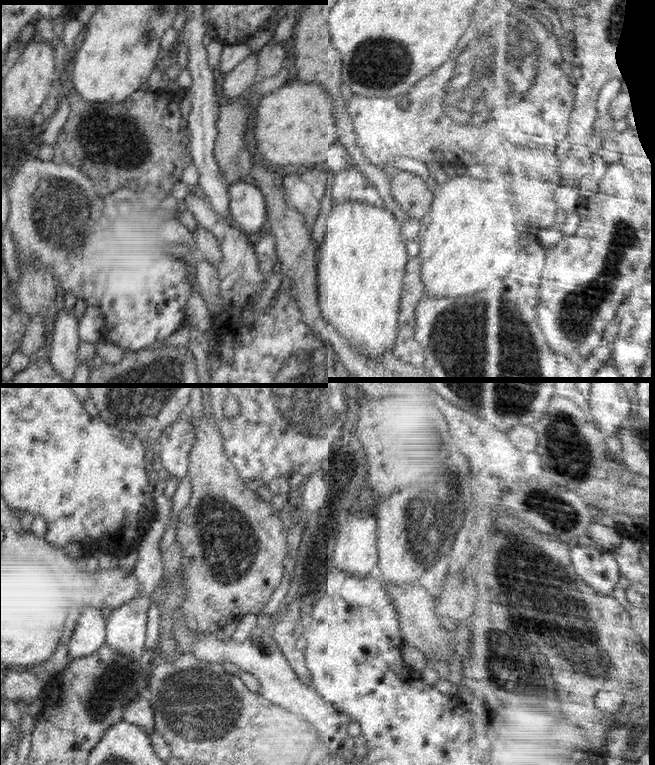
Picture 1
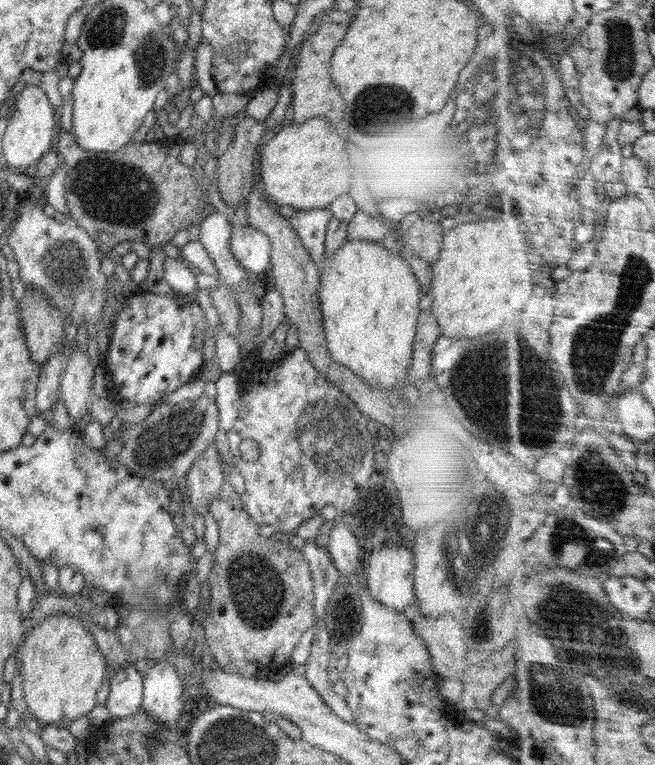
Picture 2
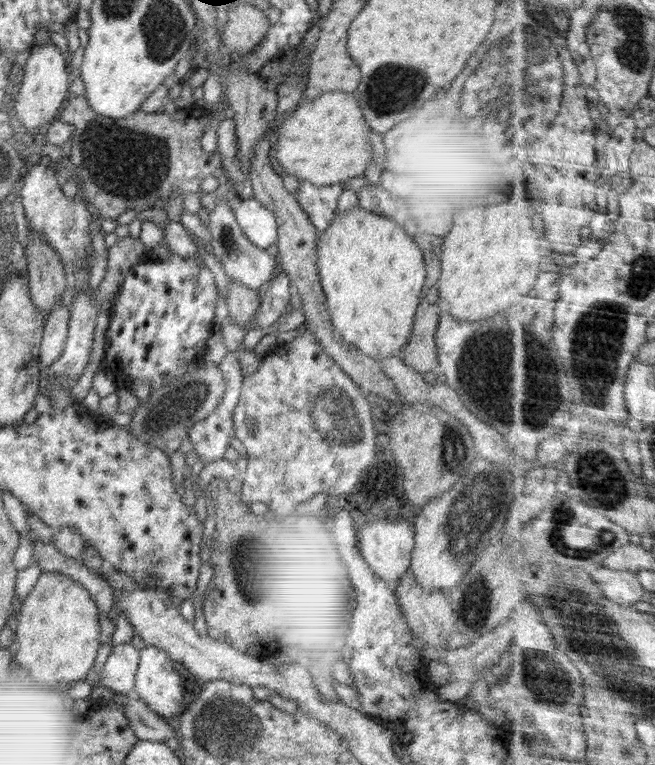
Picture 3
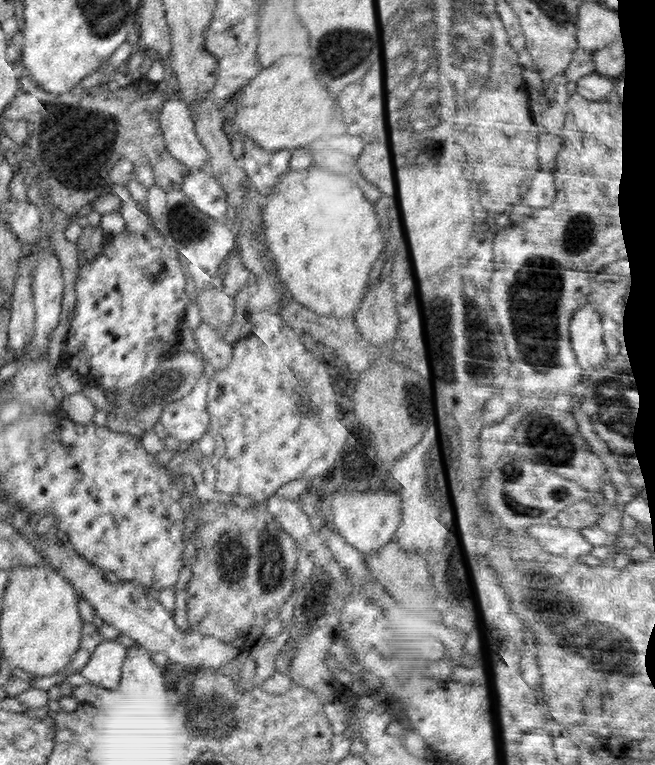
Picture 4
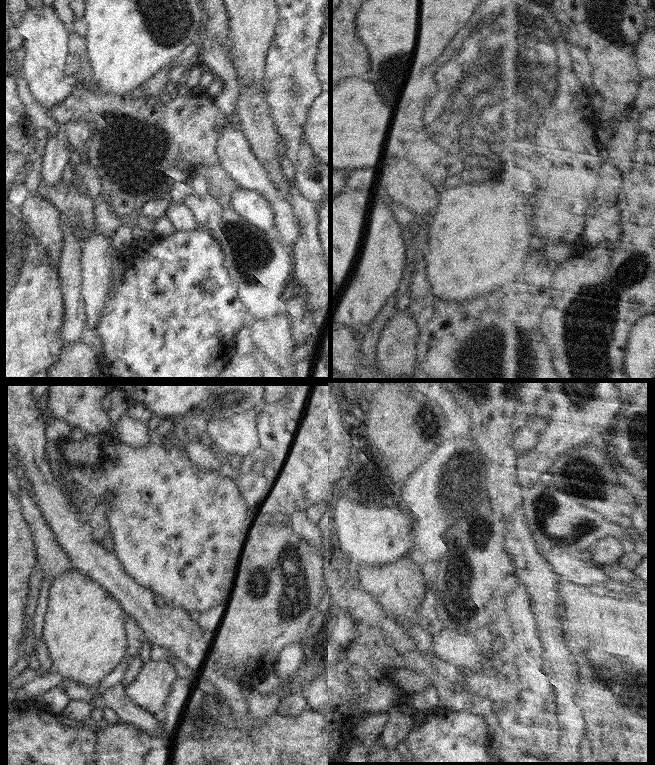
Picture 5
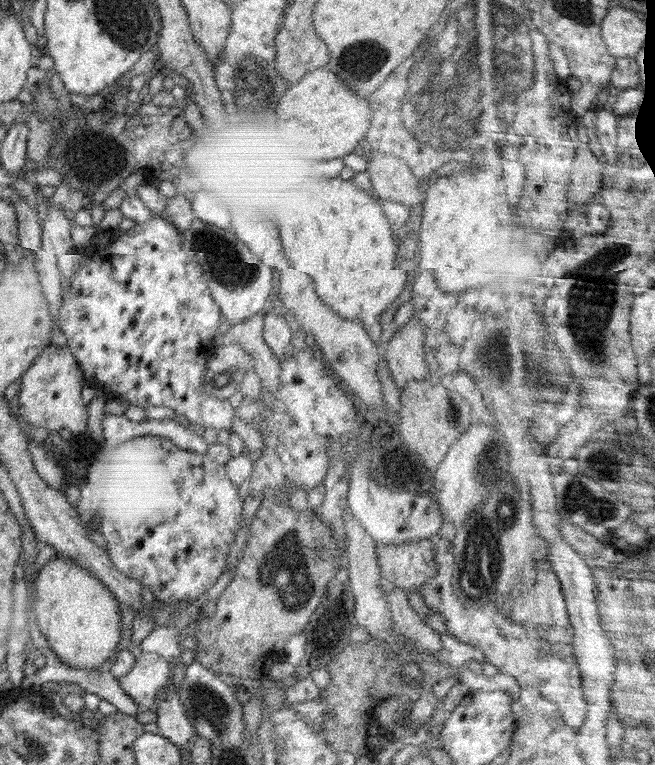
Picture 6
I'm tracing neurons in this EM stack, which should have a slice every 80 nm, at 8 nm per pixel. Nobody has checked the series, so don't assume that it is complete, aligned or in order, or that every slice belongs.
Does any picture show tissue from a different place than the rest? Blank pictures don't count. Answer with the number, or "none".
none

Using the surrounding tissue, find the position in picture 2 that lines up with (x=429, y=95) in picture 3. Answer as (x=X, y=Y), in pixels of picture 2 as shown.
(x=415, y=113)

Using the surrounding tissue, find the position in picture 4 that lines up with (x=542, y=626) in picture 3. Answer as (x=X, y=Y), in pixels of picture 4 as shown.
(x=493, y=587)

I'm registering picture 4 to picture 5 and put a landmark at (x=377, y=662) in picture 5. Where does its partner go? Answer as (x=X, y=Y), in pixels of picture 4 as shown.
(x=377, y=641)

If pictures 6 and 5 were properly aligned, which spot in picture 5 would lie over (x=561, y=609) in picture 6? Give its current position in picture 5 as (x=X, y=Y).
(x=531, y=623)

